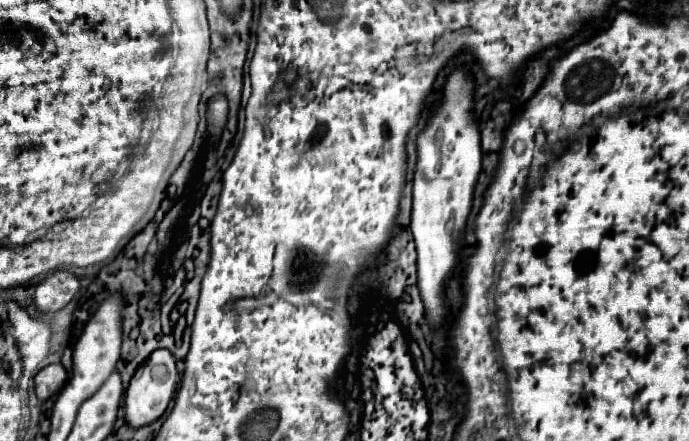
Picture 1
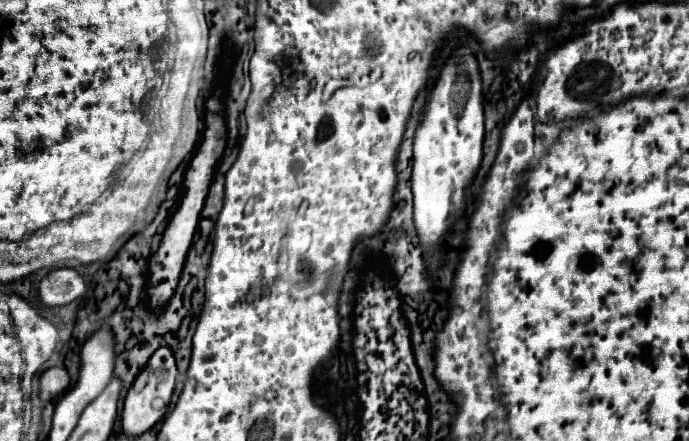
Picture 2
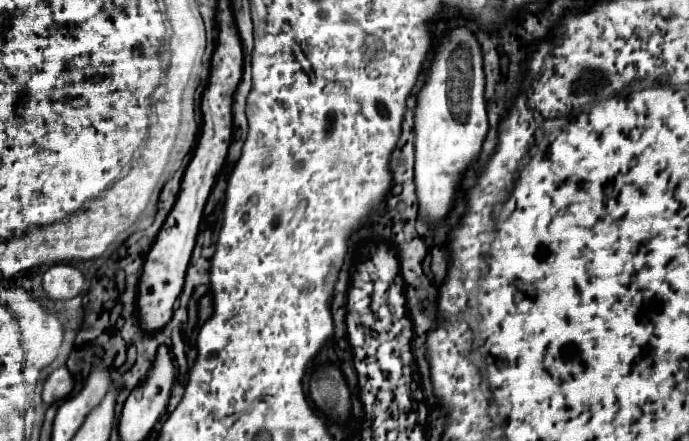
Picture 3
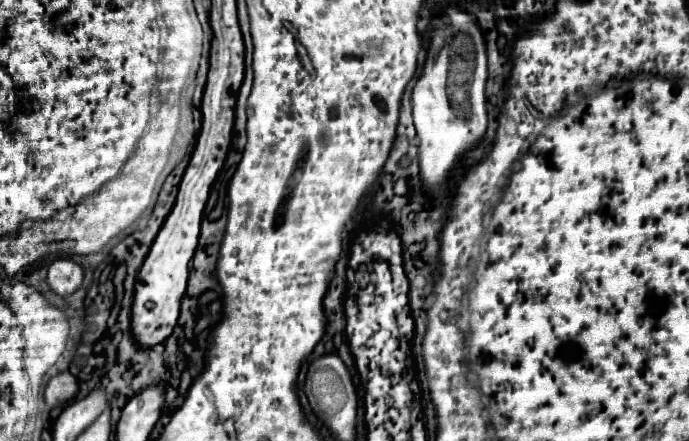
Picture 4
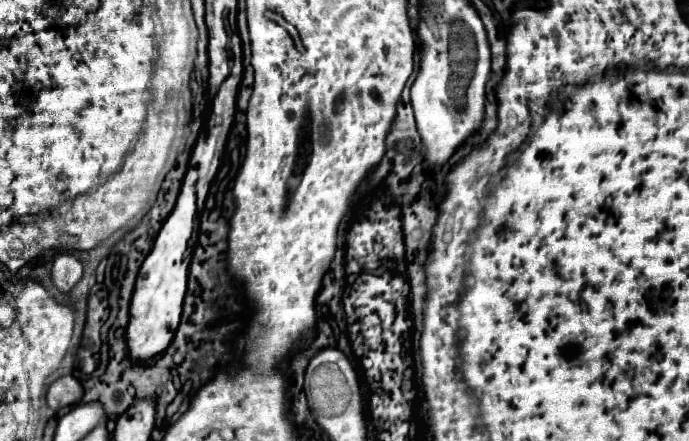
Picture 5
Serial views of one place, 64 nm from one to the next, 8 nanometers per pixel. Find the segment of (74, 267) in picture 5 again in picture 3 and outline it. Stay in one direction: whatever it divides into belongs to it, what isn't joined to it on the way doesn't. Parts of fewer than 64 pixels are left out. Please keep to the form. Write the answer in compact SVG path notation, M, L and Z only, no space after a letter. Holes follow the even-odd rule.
M56 264L44 274L44 292L48 294L50 300L70 300L78 296L84 288L84 278L78 268L66 266L66 264Z

